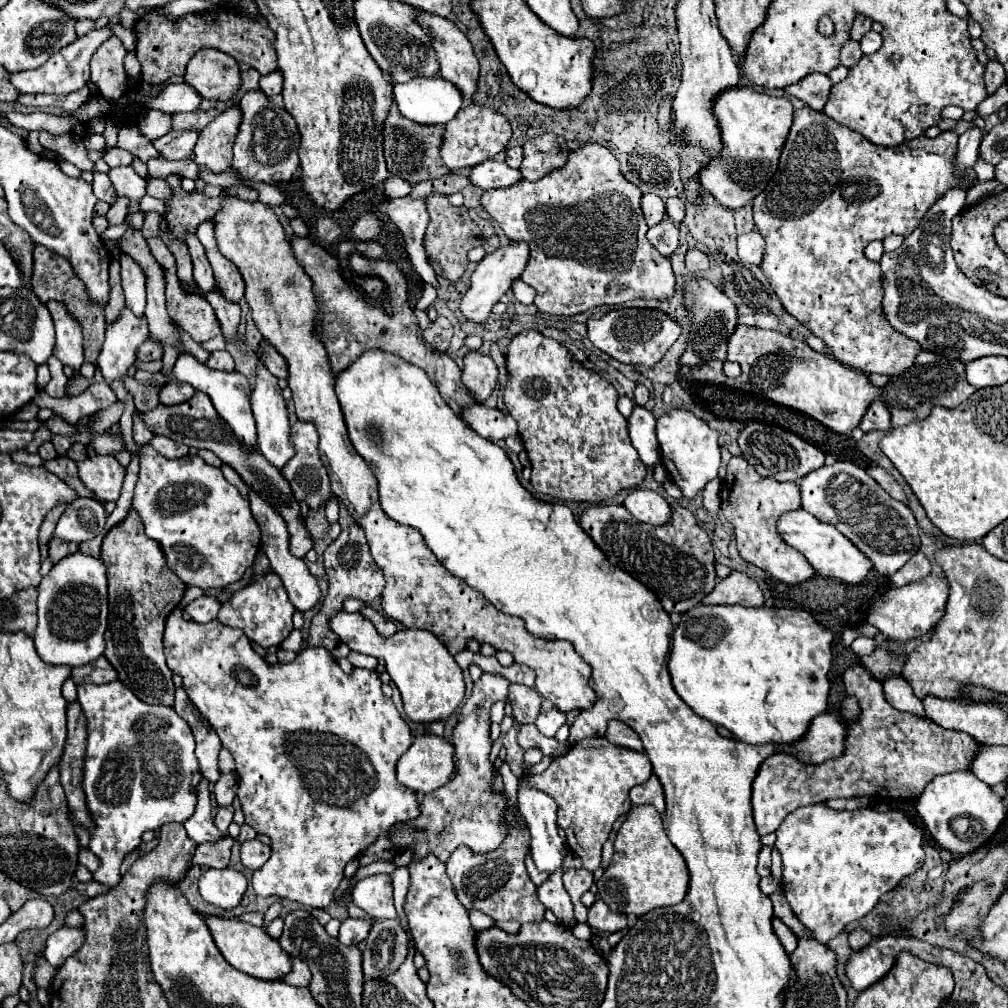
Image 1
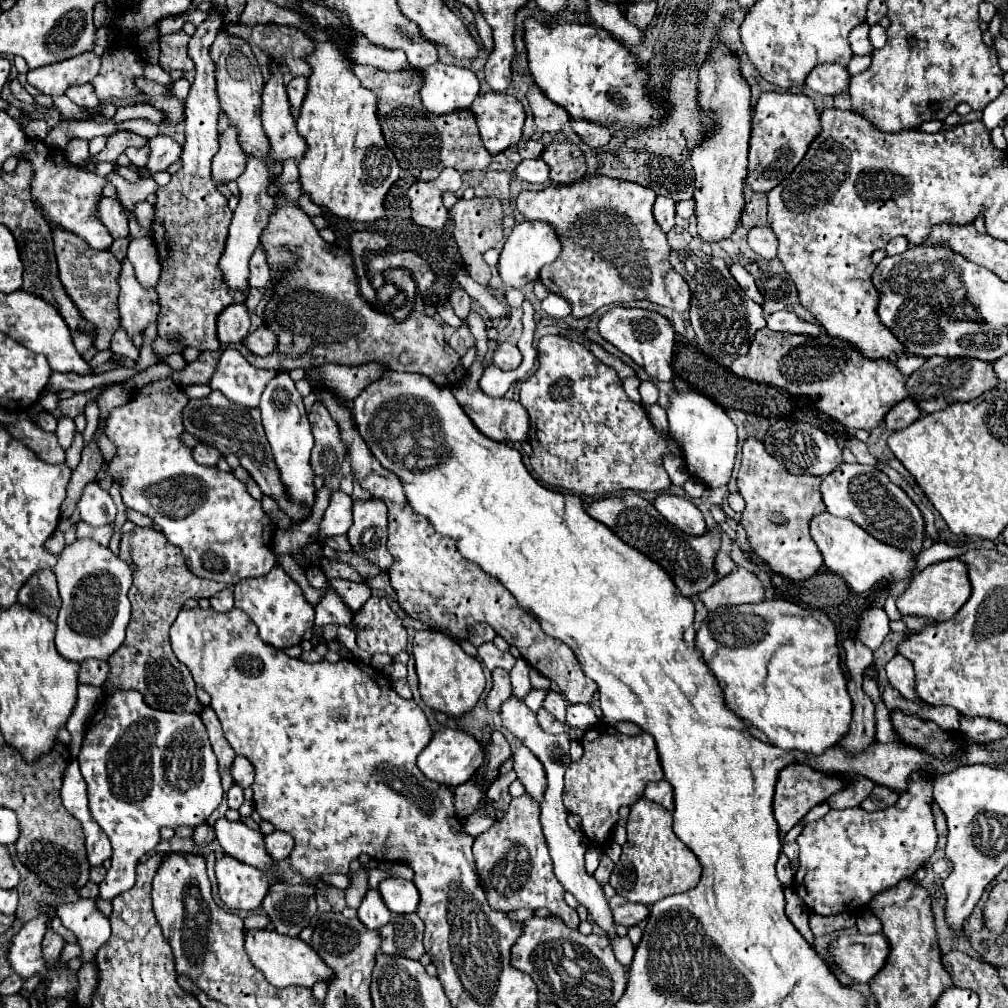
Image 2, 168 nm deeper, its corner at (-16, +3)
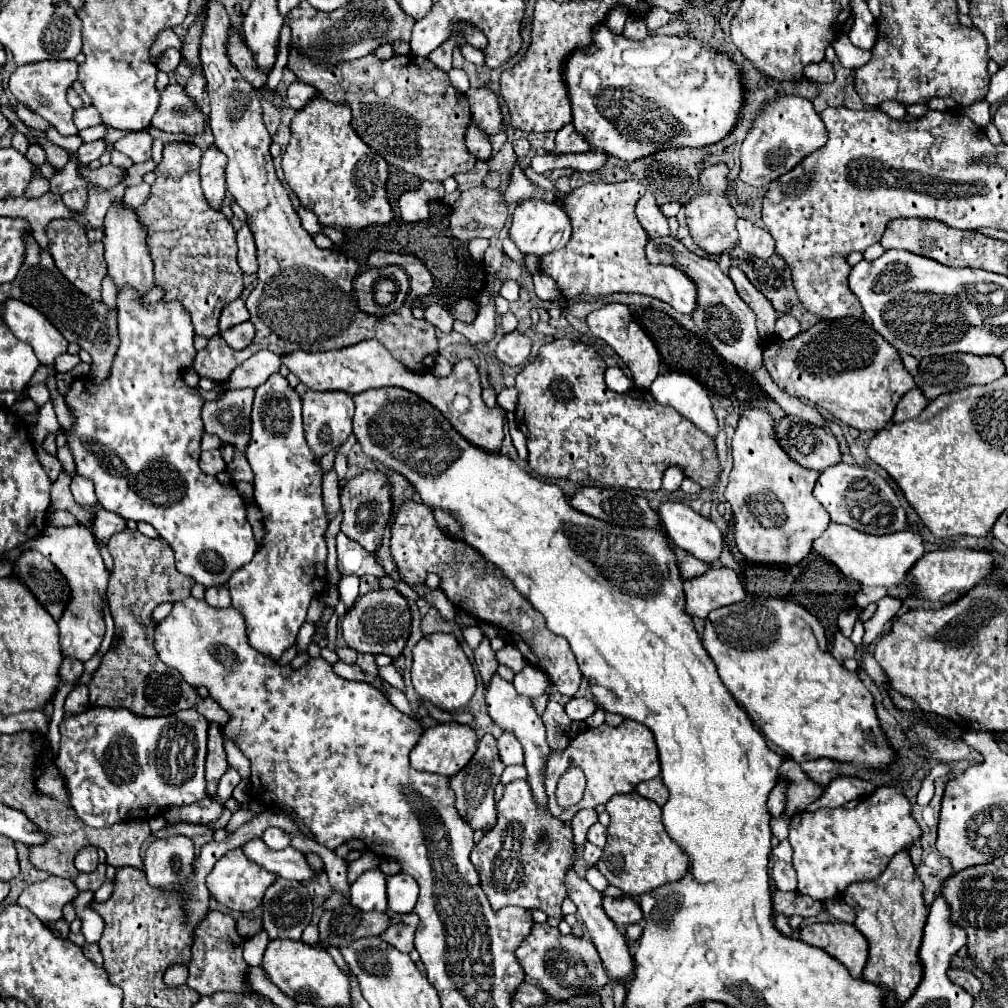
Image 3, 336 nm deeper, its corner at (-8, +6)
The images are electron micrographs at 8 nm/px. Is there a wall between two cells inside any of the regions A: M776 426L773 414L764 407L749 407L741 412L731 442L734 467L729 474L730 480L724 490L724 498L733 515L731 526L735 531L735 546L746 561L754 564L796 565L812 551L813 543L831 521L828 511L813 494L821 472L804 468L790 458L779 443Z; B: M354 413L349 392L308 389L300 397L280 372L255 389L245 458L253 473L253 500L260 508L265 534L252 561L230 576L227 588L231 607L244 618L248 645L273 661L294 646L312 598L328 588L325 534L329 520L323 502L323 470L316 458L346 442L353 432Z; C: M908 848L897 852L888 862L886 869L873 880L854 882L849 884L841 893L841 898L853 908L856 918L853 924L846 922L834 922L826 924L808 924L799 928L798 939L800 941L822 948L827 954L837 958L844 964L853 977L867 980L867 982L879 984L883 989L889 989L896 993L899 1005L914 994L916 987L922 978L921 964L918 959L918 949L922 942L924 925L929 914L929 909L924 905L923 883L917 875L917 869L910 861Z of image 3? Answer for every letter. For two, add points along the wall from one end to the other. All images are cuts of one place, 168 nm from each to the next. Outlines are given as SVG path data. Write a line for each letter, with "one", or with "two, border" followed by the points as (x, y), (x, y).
A: one
B: two, border (301, 397), (302, 407), (300, 413), (302, 415), (305, 440), (317, 457)
C: two, border (852, 925), (867, 942), (868, 952), (861, 977)

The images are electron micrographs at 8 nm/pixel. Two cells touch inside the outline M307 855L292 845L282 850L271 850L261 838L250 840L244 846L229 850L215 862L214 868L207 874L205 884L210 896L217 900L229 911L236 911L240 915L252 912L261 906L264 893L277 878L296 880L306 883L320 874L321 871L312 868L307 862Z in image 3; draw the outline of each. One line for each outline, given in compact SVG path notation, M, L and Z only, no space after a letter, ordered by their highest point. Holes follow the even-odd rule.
M261 838L250 840L241 846L249 861L256 862L280 878L306 883L320 874L307 862L307 855L292 845L282 850L271 850Z
M241 847L229 850L215 862L214 868L207 874L205 884L210 896L217 900L229 911L236 911L240 915L252 912L261 906L264 893L270 885L276 882L277 874L266 870L256 862L249 861Z

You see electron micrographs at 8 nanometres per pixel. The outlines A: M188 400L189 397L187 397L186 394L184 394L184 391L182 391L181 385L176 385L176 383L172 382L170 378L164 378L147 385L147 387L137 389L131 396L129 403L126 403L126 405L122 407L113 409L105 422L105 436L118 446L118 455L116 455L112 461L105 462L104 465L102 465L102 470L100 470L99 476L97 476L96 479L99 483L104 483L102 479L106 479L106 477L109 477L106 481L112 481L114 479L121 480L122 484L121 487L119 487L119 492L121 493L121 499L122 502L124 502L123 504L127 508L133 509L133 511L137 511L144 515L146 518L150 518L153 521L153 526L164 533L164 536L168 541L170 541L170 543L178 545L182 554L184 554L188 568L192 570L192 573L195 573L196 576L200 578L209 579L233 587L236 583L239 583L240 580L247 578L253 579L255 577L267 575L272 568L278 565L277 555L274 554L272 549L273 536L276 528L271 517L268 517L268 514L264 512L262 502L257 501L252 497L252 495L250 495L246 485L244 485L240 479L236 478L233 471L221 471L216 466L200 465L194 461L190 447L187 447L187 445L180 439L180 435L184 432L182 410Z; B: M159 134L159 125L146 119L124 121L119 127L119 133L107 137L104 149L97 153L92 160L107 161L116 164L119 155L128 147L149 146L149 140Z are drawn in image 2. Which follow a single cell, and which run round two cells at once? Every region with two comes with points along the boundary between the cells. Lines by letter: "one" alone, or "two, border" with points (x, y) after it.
A: one
B: two, border (119, 130), (135, 132), (148, 140)

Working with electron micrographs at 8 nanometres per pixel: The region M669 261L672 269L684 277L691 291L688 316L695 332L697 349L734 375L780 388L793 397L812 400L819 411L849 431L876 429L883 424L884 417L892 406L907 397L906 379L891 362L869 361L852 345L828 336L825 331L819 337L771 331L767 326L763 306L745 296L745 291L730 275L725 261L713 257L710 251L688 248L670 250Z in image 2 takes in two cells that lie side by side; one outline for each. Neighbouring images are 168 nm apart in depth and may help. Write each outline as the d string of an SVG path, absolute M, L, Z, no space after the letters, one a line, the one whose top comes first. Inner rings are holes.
M688 248L670 250L669 261L672 269L684 277L691 291L688 316L695 332L697 349L704 353L705 356L708 356L708 358L717 361L722 368L728 369L737 357L743 357L749 351L749 345L752 344L755 333L767 326L763 306L752 301L750 297L745 296L745 291L740 285L736 284L732 275L730 275L729 267L725 261L713 257L708 250Z
M764 326L755 333L749 351L743 357L737 357L728 370L740 378L780 388L793 397L812 400L819 411L830 416L834 422L842 424L849 431L876 429L883 424L884 417L892 406L907 397L906 379L893 363L886 360L869 361L852 345L828 336L825 331L822 331L819 337L811 337L771 331L768 326Z

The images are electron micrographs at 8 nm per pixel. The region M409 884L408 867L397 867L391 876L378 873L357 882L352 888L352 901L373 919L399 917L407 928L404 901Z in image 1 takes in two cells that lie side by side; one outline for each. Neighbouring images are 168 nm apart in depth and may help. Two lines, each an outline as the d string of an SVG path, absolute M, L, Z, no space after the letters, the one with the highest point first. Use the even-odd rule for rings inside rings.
M408 867L396 868L392 872L393 881L393 893L395 897L395 908L397 910L397 917L401 923L403 923L404 928L408 927L406 913L404 912L404 901L406 899L406 894L408 893L408 887L410 884L410 876L408 873Z
M374 874L352 888L352 901L373 919L397 918L393 881L390 874Z

